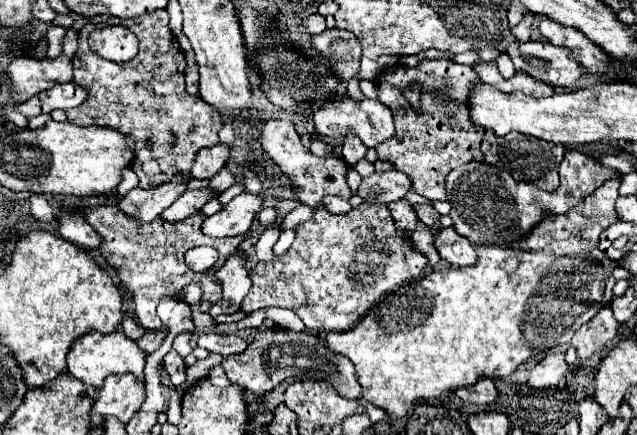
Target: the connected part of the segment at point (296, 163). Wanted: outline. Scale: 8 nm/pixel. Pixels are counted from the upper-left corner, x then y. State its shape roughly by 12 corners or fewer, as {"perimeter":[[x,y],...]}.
{"perimeter":[[268,120],[264,152],[290,178],[296,200],[348,200],[346,162],[304,148],[292,122]]}

